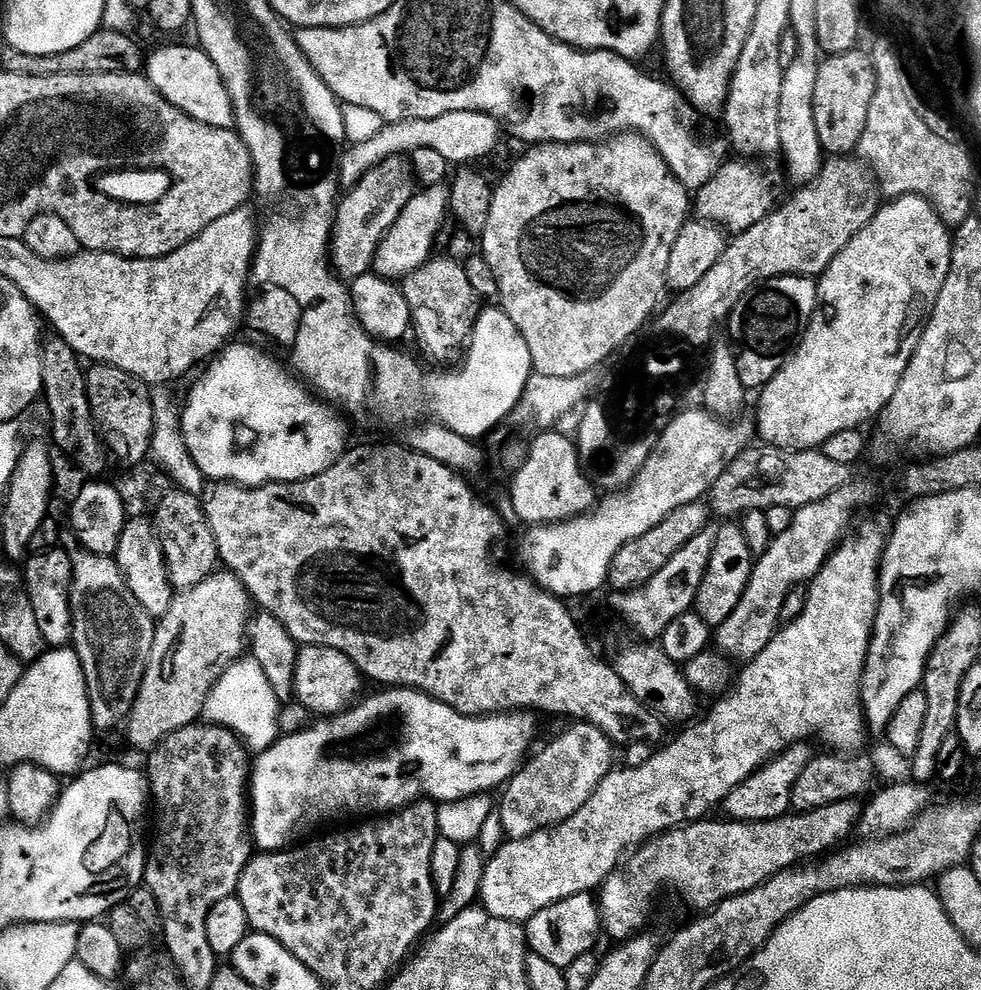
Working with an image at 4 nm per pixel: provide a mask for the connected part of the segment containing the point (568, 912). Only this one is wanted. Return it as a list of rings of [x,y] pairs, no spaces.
[[[588,894],[571,896],[538,910],[534,918],[526,921],[526,944],[535,955],[546,958],[546,962],[554,962],[554,966],[563,970],[574,962],[574,958],[582,958],[582,954],[597,947],[599,932],[602,932],[602,913],[597,901]]]

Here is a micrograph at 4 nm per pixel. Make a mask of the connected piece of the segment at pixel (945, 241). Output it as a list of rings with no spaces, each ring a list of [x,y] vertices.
[[[900,196],[891,202],[885,203],[876,216],[865,228],[858,230],[854,238],[843,248],[830,262],[830,266],[818,278],[816,289],[816,312],[808,323],[808,329],[800,339],[791,358],[784,363],[782,370],[774,374],[774,378],[765,384],[760,396],[760,409],[756,412],[756,424],[760,427],[760,436],[765,445],[776,448],[792,449],[794,451],[806,451],[819,449],[834,435],[843,431],[859,429],[867,420],[875,421],[884,408],[894,398],[894,390],[898,390],[898,382],[902,382],[902,374],[906,374],[906,366],[912,360],[914,350],[924,333],[924,327],[928,325],[930,314],[938,302],[938,294],[942,294],[942,282],[946,282],[946,274],[950,274],[950,262],[952,261],[952,237],[949,225],[941,220],[932,204],[923,196]]]

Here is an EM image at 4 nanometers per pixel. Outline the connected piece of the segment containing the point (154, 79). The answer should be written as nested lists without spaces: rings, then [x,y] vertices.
[[[172,44],[169,48],[160,48],[146,60],[148,81],[164,95],[178,110],[190,118],[215,128],[232,128],[234,124],[233,106],[228,89],[219,76],[214,62],[199,46],[187,48],[184,44]]]

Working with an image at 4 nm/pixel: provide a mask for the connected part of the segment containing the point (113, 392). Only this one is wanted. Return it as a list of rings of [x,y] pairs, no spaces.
[[[93,363],[87,369],[86,377],[92,423],[103,447],[110,453],[111,459],[113,456],[118,463],[124,464],[125,469],[139,469],[152,451],[152,433],[156,422],[153,389],[113,364]]]

